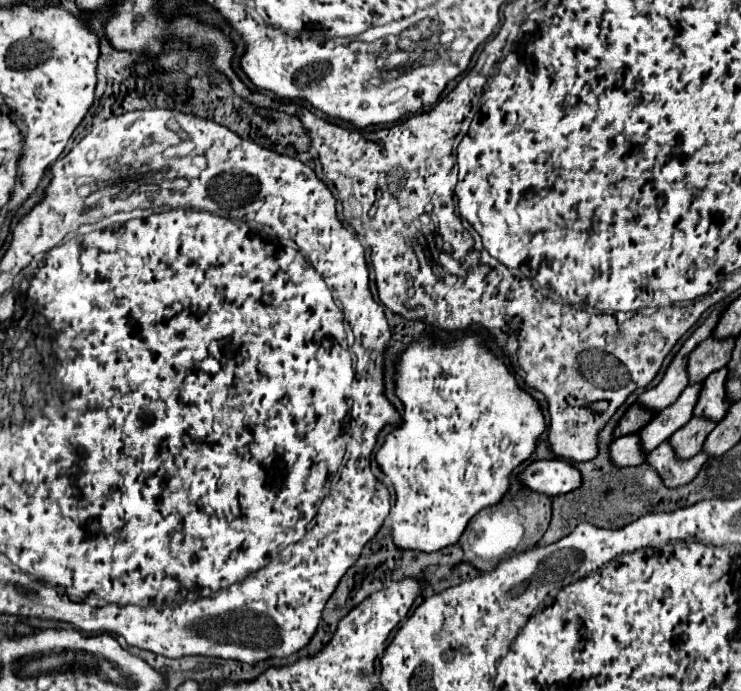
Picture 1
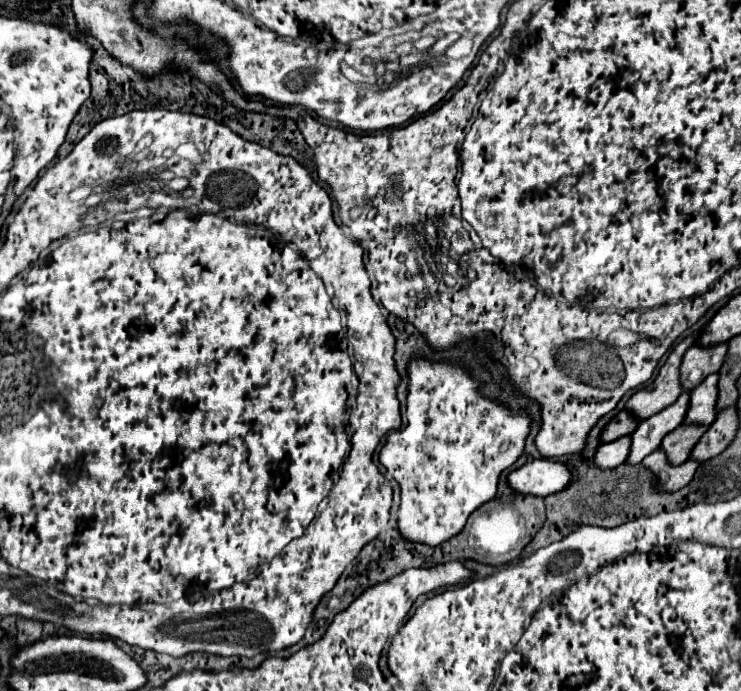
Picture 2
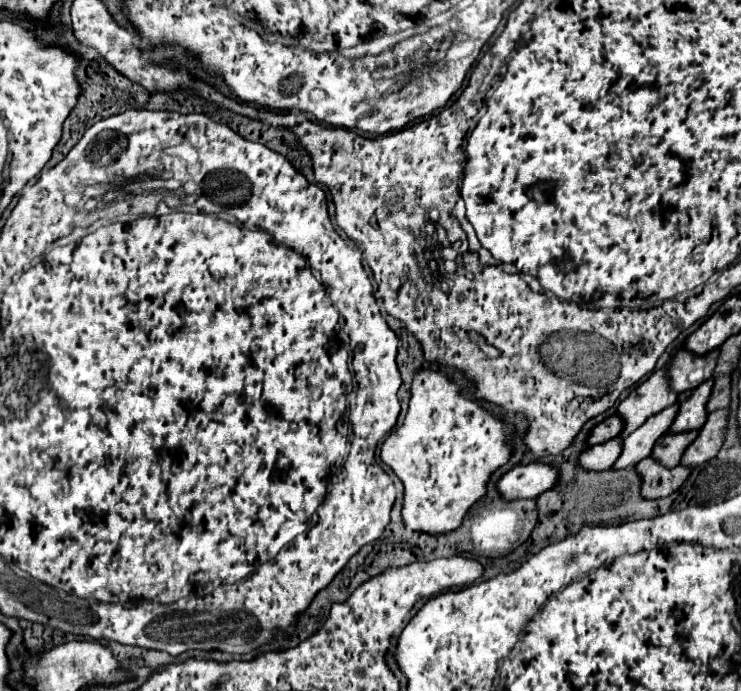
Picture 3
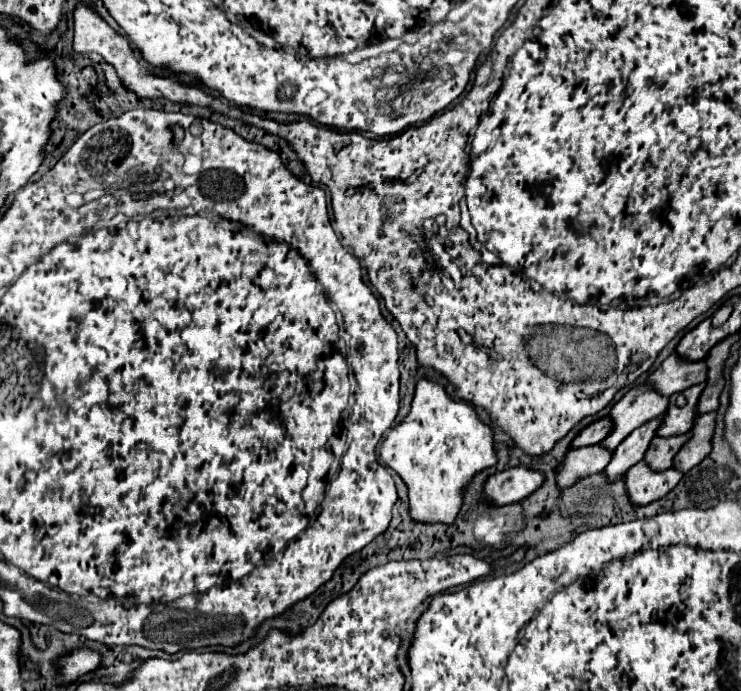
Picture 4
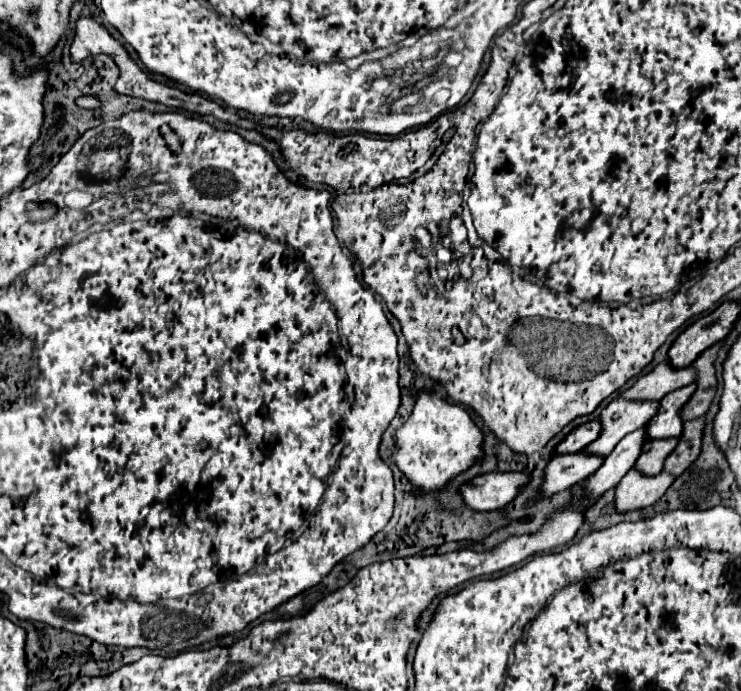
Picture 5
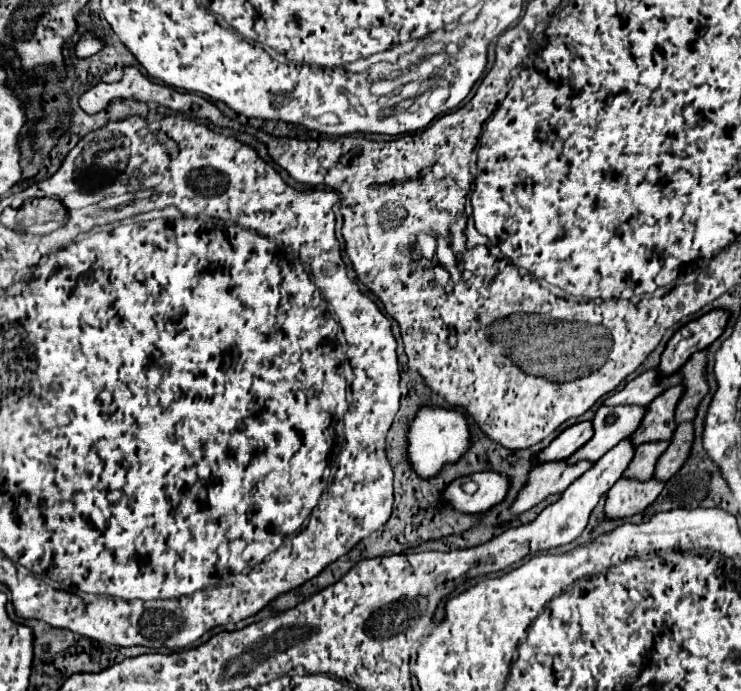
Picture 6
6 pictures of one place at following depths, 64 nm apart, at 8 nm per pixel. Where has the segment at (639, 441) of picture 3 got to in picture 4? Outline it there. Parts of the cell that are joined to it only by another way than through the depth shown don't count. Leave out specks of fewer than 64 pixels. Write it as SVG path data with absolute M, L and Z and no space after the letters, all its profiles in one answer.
M654 418L650 422L646 422L644 426L636 428L612 454L612 460L610 464L604 468L604 476L608 482L616 482L620 480L628 468L632 468L634 464L638 464L642 458L644 458L644 452L650 444L650 440L654 438L654 432L656 428L660 426L660 418Z

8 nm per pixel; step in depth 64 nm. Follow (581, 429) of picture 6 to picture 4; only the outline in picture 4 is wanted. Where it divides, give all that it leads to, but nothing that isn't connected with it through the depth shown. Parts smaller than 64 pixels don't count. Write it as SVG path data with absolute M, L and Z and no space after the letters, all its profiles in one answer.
M600 418L596 422L592 422L590 426L586 426L584 430L580 430L580 434L570 442L570 448L582 448L582 446L594 446L600 440L606 438L606 434L610 432L612 422L610 418Z

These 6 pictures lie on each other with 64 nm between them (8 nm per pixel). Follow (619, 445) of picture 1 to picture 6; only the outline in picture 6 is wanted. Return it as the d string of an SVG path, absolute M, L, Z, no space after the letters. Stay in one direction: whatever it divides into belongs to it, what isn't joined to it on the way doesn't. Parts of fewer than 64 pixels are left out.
M564 460L538 464L528 472L528 480L524 488L518 492L516 500L510 506L512 514L520 514L542 502L550 494L564 492L576 478L580 478L592 462L576 462L568 466Z

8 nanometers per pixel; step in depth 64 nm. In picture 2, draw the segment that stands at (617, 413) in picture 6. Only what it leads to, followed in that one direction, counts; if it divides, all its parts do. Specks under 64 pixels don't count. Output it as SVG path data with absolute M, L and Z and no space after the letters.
M698 332L690 334L678 346L674 346L674 350L670 352L666 364L660 368L654 382L636 390L632 394L632 398L626 402L626 410L632 412L632 416L636 416L638 422L654 416L656 412L664 410L674 400L678 400L678 396L682 394L682 388L680 388L680 382L678 382L678 366L680 366L682 354L694 344L696 336L698 336Z

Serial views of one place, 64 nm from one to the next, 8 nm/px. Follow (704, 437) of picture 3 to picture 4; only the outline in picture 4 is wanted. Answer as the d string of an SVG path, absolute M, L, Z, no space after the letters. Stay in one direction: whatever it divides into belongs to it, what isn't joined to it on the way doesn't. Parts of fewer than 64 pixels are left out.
M714 412L696 416L694 426L690 430L690 440L674 456L672 468L680 472L688 472L692 466L700 464L700 460L710 452L712 432L714 432Z

